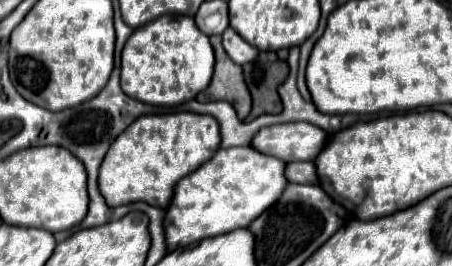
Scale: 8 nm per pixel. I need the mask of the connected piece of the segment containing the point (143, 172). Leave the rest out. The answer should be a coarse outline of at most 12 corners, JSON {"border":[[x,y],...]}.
{"border":[[200,113],[142,115],[98,171],[108,207],[166,209],[220,147]]}

